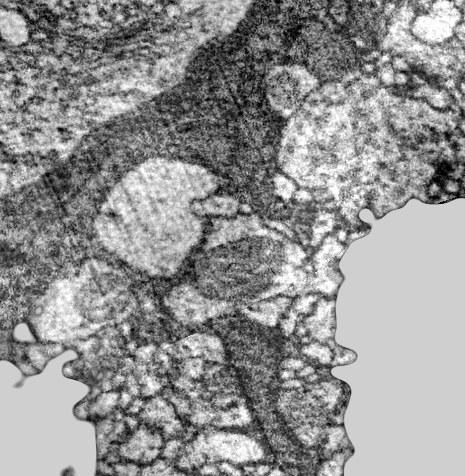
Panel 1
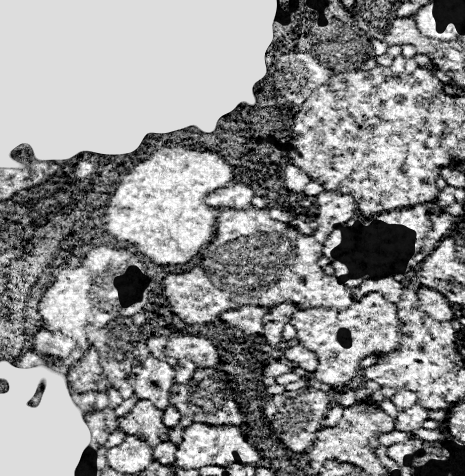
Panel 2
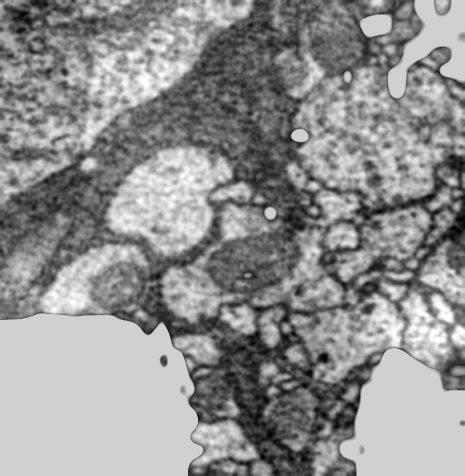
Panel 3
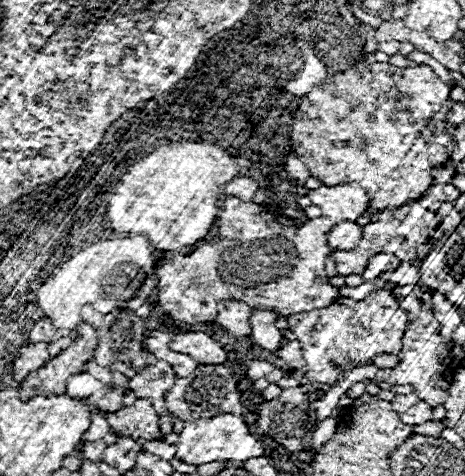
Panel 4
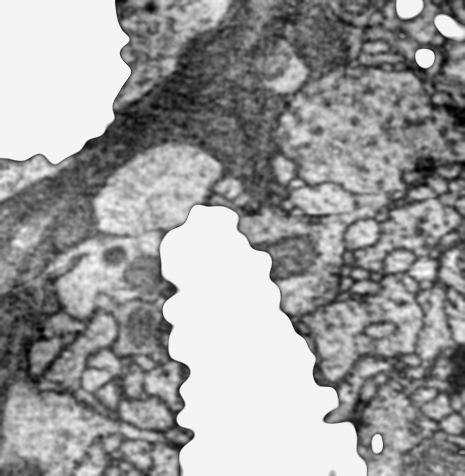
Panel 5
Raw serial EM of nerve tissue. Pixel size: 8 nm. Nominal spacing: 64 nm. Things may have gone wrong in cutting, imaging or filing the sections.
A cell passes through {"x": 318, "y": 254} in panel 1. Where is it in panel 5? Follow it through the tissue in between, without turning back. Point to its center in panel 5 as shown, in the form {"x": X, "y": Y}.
{"x": 366, "y": 232}

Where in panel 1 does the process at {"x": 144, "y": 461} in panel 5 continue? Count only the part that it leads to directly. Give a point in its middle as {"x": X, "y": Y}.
{"x": 144, "y": 446}

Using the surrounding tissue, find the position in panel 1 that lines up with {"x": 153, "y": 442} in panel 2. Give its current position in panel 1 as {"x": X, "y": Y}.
{"x": 164, "y": 436}

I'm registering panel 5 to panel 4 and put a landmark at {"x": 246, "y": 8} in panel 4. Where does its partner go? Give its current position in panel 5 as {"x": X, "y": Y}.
{"x": 229, "y": 12}

